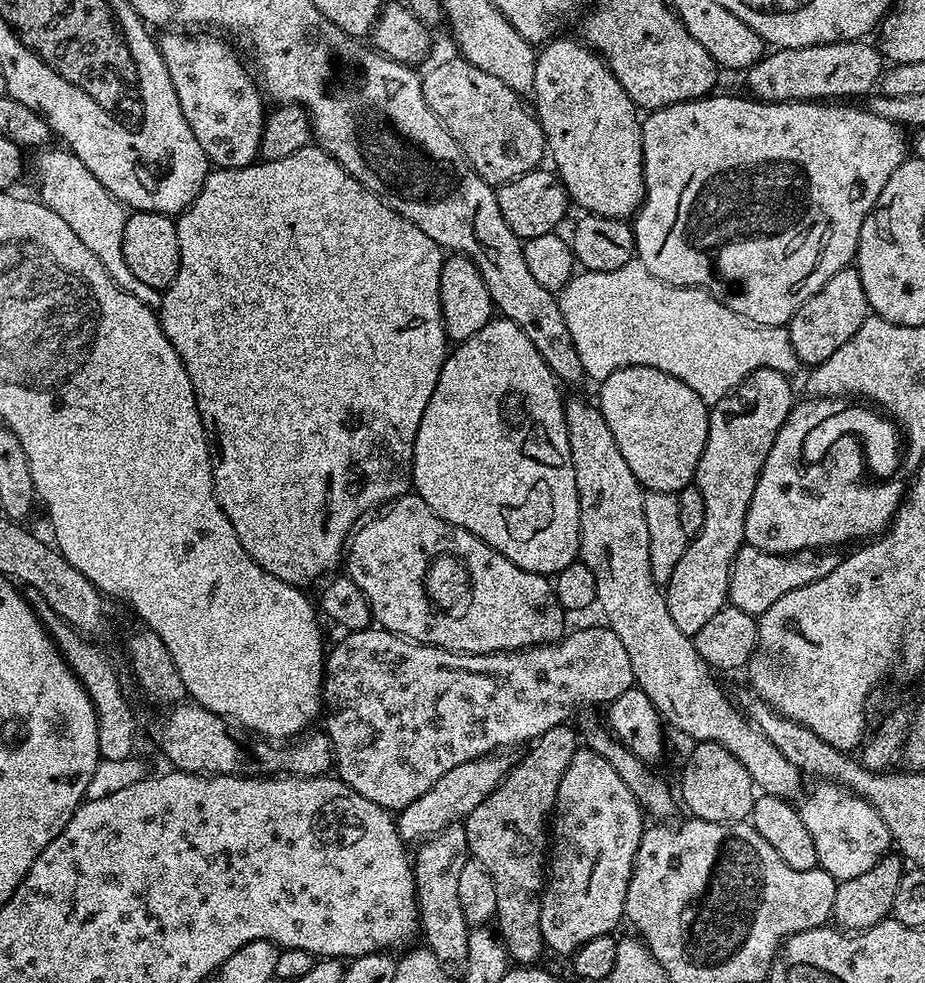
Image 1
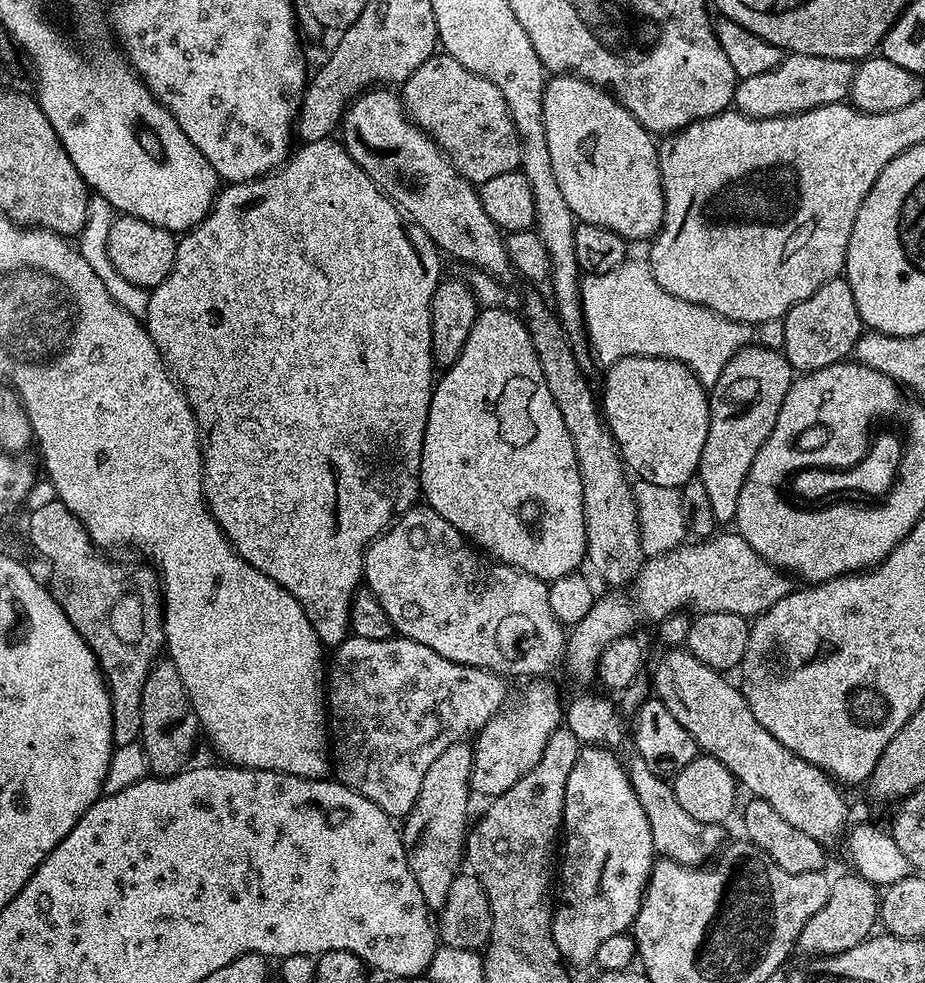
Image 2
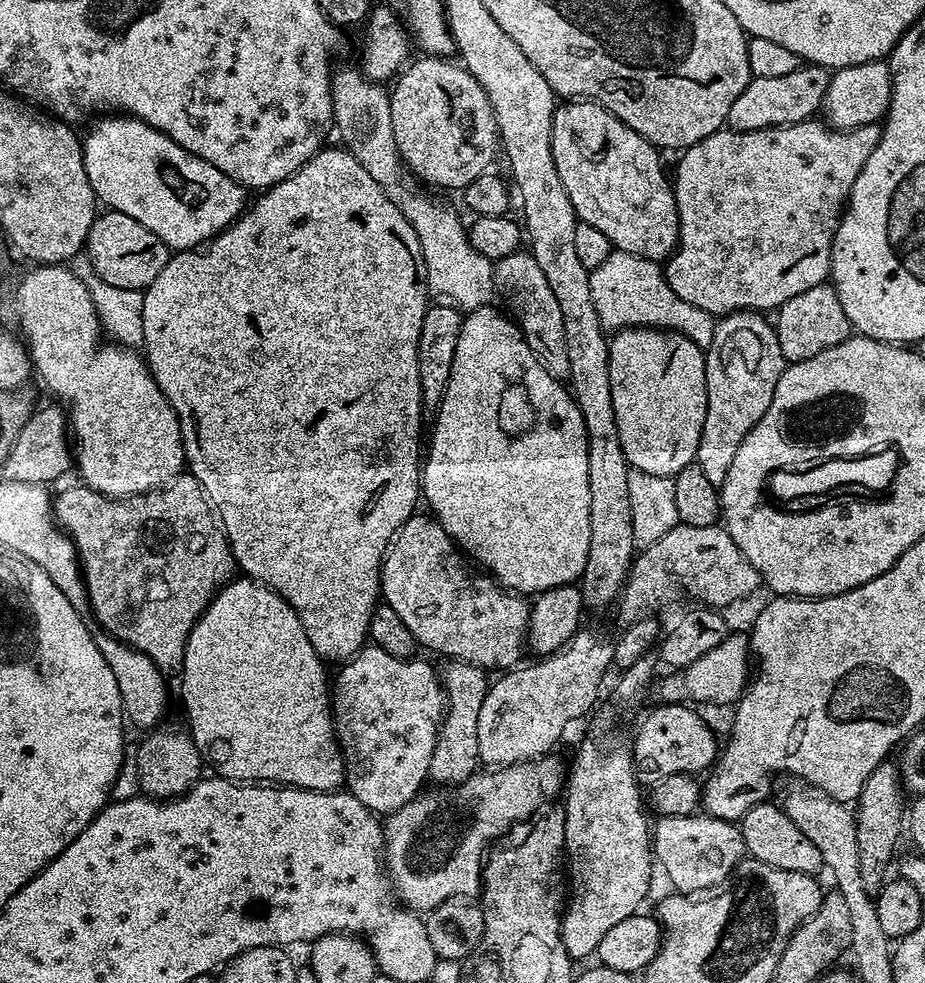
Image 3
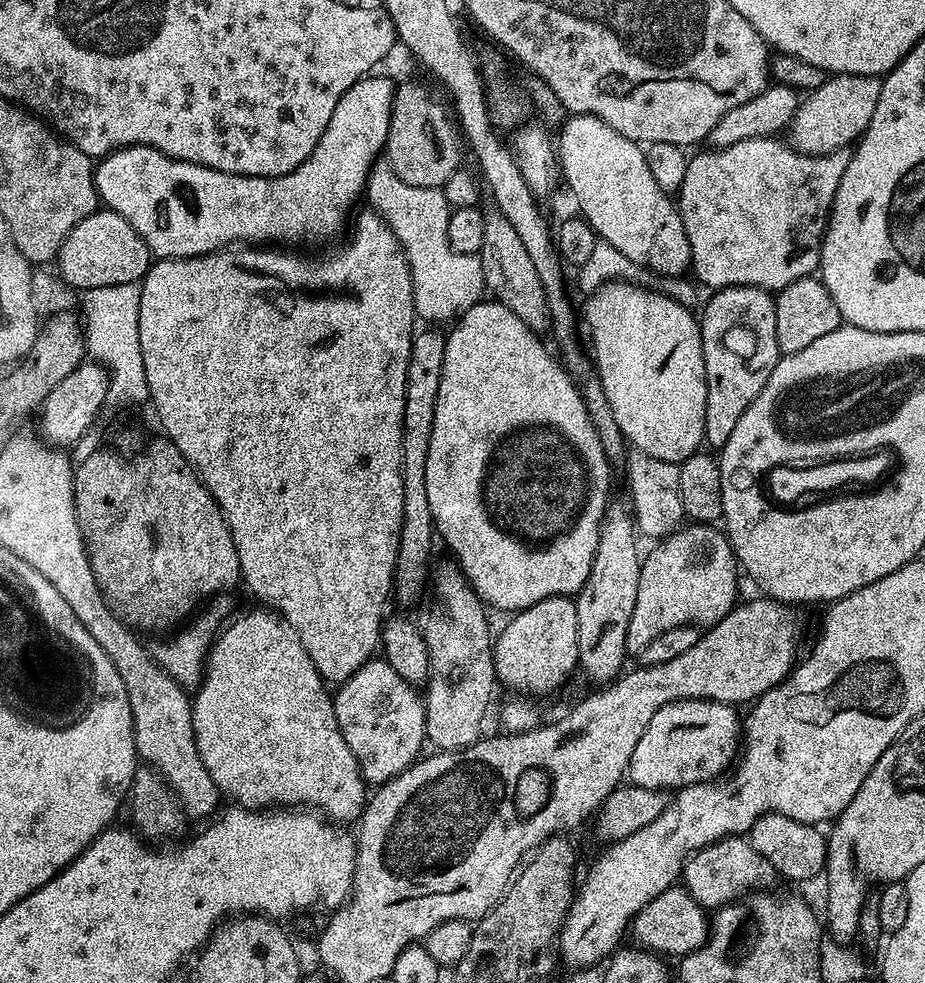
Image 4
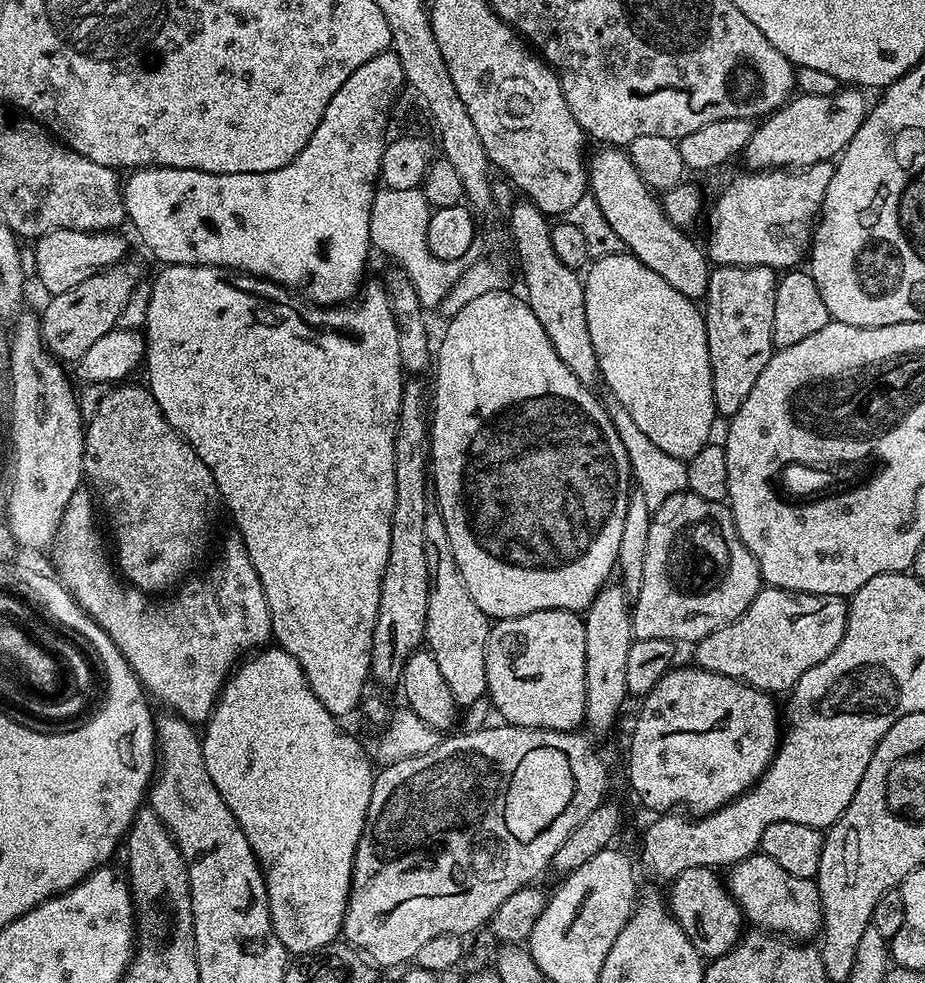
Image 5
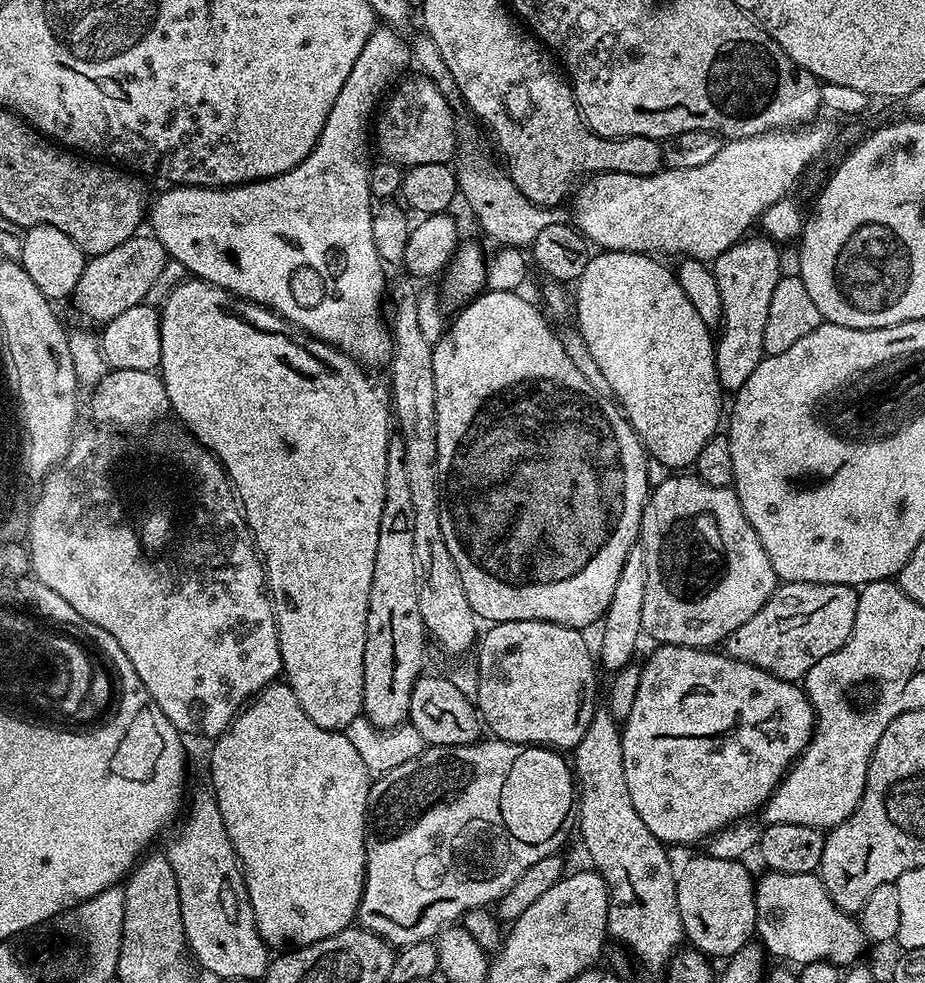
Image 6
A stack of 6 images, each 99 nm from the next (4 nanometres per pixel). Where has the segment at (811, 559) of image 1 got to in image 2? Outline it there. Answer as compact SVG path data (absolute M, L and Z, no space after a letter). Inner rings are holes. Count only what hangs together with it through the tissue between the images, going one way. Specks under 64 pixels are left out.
M724 530L692 543L696 544L685 542L661 556L647 557L631 584L623 590L608 590L605 596L604 593L597 595L590 614L586 614L582 622L571 625L567 633L563 658L566 668L568 664L580 680L591 672L593 675L606 646L625 639L627 632L634 631L643 620L659 622L673 612L688 608L693 608L696 614L725 612L755 618L793 591L793 581L781 569L762 559L750 542L735 530Z

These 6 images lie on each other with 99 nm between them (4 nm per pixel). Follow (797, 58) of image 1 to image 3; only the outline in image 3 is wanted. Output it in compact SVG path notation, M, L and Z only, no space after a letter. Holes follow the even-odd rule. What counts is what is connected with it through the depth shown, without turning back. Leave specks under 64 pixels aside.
M805 63L798 70L786 74L786 78L758 78L753 76L752 81L734 98L734 106L728 111L727 127L734 132L749 132L750 130L766 130L767 128L781 128L797 124L803 120L811 120L821 111L826 90L828 89L829 69L820 68L817 64Z

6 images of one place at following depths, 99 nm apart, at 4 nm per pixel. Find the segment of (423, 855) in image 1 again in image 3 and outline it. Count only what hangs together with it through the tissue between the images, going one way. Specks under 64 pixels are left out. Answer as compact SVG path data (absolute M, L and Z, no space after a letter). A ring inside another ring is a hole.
M448 660L445 665L444 669L439 669L438 675L444 685L446 711L434 754L430 758L428 774L433 781L436 779L440 783L437 785L455 786L470 778L480 764L478 714L482 711L482 698L486 698L490 680L484 677L487 676L485 669L468 664L465 660Z

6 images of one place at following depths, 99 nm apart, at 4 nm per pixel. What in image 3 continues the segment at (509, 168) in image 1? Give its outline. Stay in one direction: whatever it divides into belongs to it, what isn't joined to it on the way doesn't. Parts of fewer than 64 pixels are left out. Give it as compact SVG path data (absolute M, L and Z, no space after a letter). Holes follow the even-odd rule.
M424 54L419 58L421 60L413 59L395 77L390 88L390 119L393 123L394 142L397 143L400 158L412 176L414 174L438 188L463 190L467 184L474 182L474 178L493 167L496 156L498 160L498 153L501 151L500 131L496 125L494 110L490 106L490 98L486 98L486 90L478 86L478 82L463 64L443 56Z

